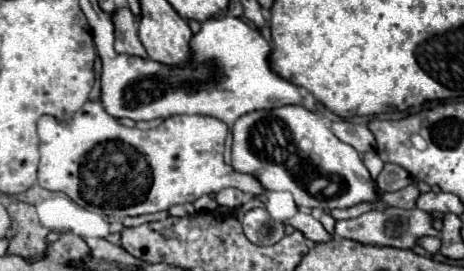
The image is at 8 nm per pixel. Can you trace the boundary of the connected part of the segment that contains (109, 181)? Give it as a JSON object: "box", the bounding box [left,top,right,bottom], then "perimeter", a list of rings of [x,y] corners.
{"box":[38,101,264,219],"perimeter":[[[86,101],[70,119],[70,123],[66,121],[58,121],[52,115],[42,115],[38,121],[38,137],[40,137],[40,167],[38,167],[38,185],[48,189],[48,191],[60,191],[66,193],[70,199],[74,199],[80,207],[98,213],[102,217],[112,217],[112,219],[124,219],[124,217],[138,217],[138,215],[146,215],[146,213],[158,213],[158,211],[168,211],[172,205],[178,203],[194,203],[198,197],[202,195],[210,195],[210,193],[218,193],[220,189],[226,187],[236,187],[244,193],[252,193],[252,195],[260,195],[264,189],[262,185],[258,185],[258,181],[254,181],[254,177],[250,175],[242,175],[236,173],[230,165],[226,165],[224,161],[224,151],[226,137],[228,137],[228,125],[214,119],[214,117],[204,117],[204,115],[172,115],[168,119],[164,119],[158,127],[154,129],[136,129],[136,127],[124,127],[120,125],[114,117],[110,117],[102,105],[102,101]]]}

